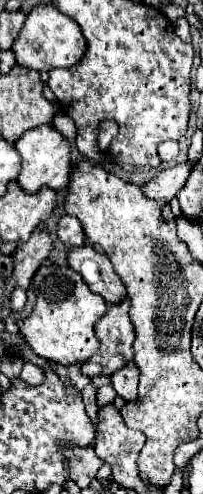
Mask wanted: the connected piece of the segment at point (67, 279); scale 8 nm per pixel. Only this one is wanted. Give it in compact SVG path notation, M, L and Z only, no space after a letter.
M43 264L35 272L33 288L37 294L37 304L31 316L27 316L25 320L17 320L17 326L23 332L31 350L41 358L55 360L59 364L87 362L91 354L99 349L95 324L107 312L107 302L103 300L103 296L91 292L89 286L83 282L81 274L71 270L69 266L55 264Z

